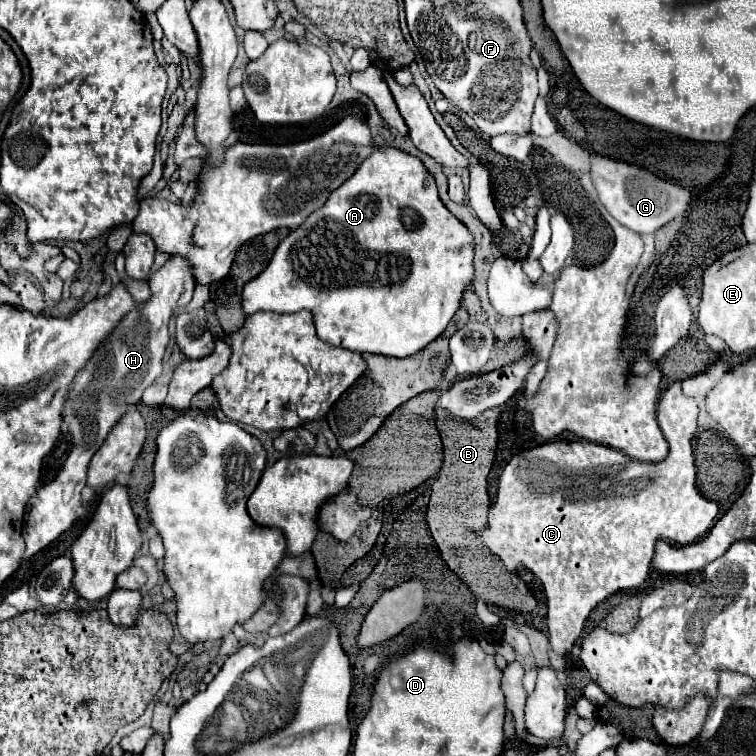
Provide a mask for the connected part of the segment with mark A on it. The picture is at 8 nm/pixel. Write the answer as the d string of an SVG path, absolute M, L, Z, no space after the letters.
M375 145L371 155L361 163L361 167L353 173L353 177L349 177L337 191L333 191L333 195L329 195L327 203L319 209L319 215L315 215L315 213L309 215L309 219L305 219L305 223L299 229L291 231L279 243L279 247L275 249L275 255L271 257L271 263L267 265L267 269L245 285L245 289L243 289L243 311L247 315L251 315L251 313L257 313L257 311L295 313L295 311L301 311L301 309L309 309L309 311L313 311L317 335L325 343L331 343L335 347L345 347L345 349L351 349L351 351L357 351L357 353L411 357L417 351L421 351L423 347L427 347L433 339L437 339L445 331L451 317L455 315L455 311L461 305L463 293L473 287L473 277L475 277L473 255L475 255L473 233L457 217L453 217L451 211L443 205L443 201L439 199L439 193L437 193L435 179L425 169L421 159L417 159L417 157L413 157L413 155L409 155L401 149L395 149L395 147L377 147Z

